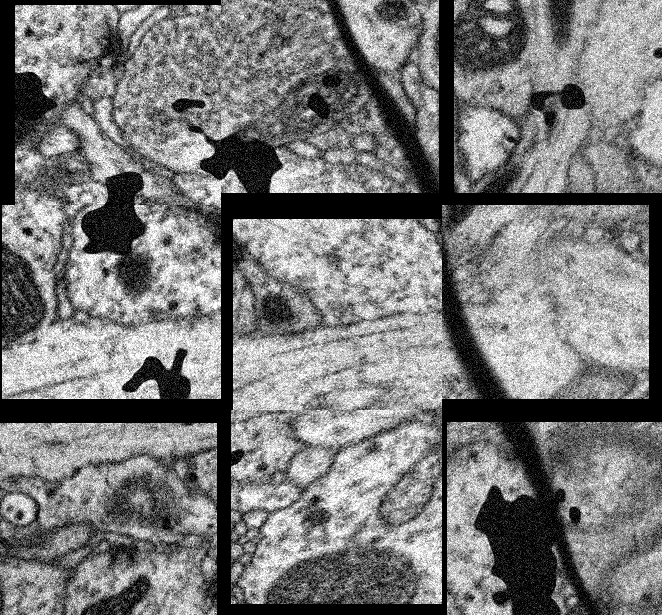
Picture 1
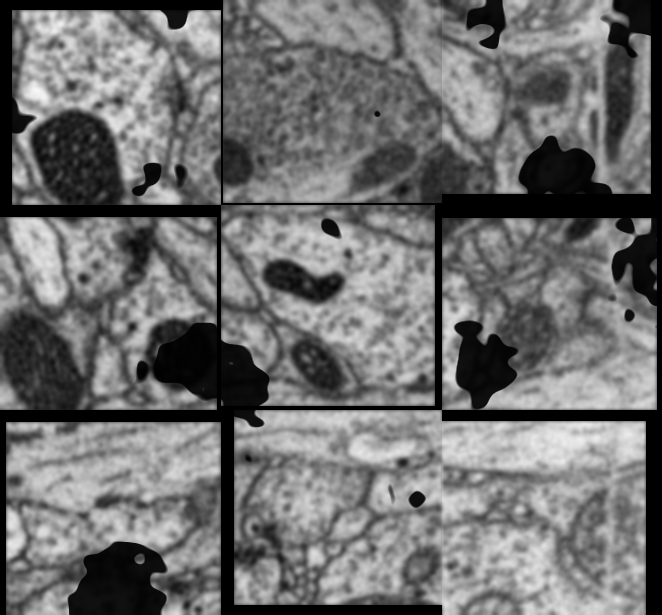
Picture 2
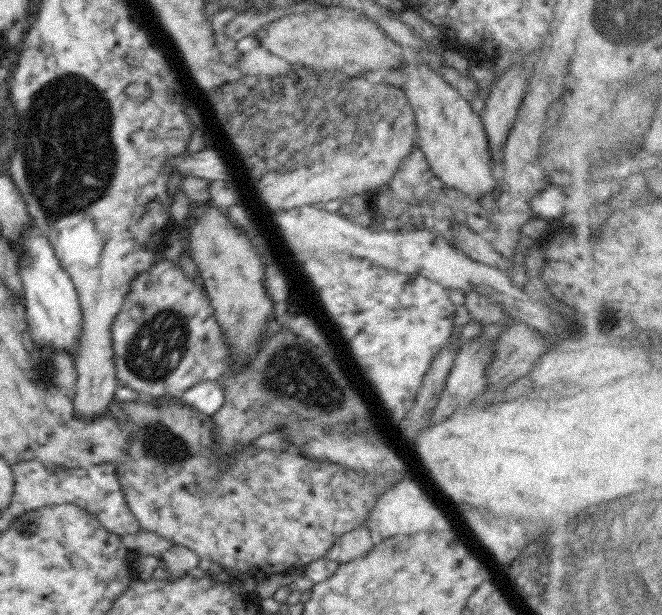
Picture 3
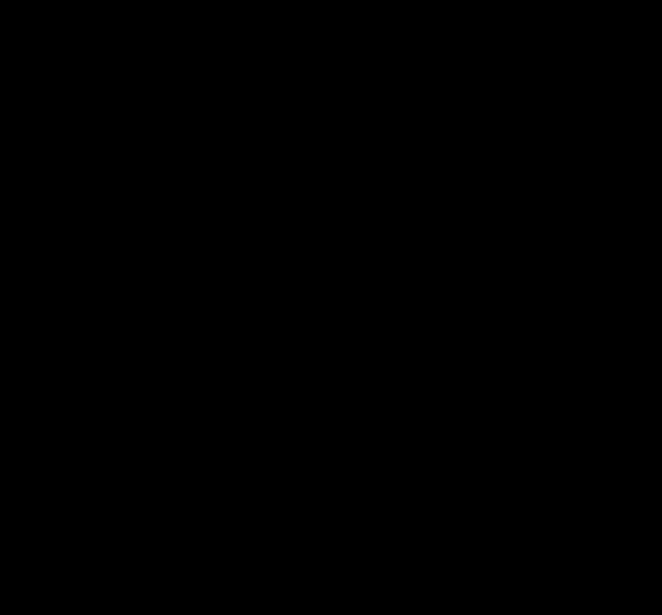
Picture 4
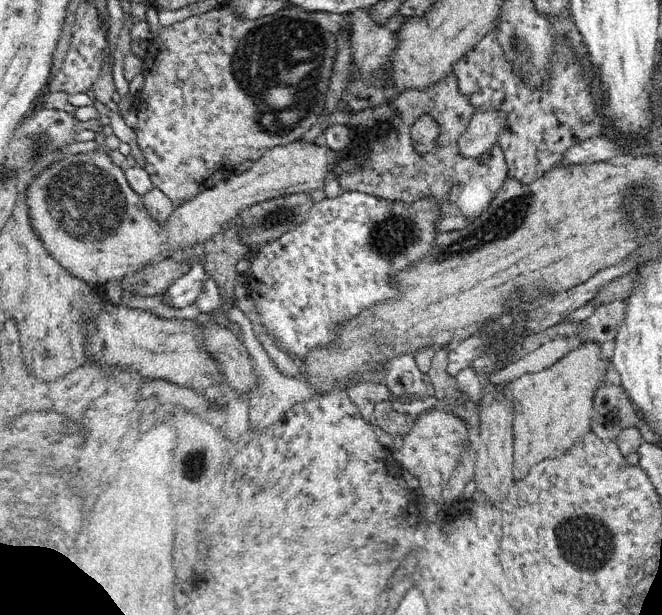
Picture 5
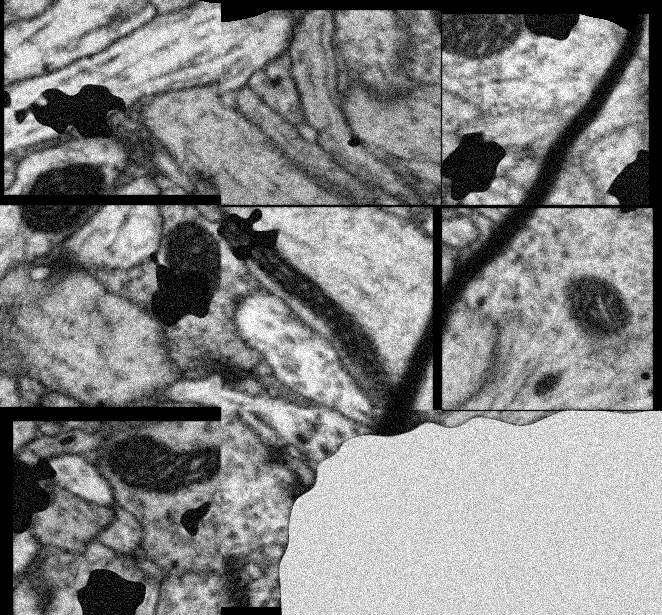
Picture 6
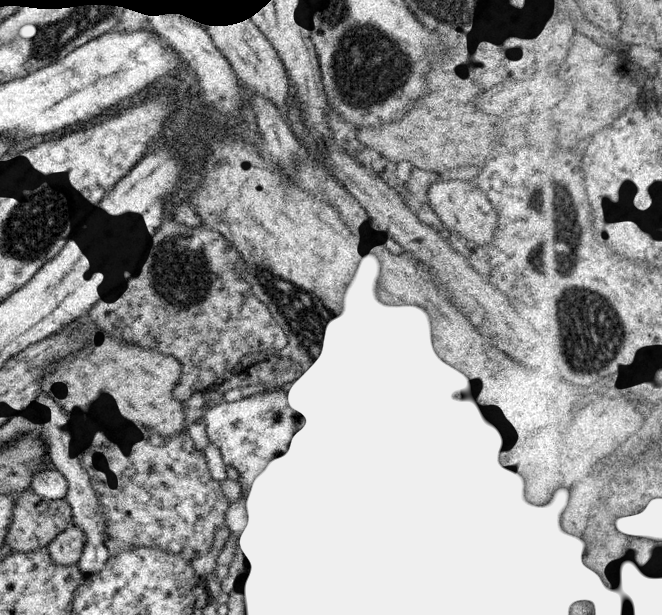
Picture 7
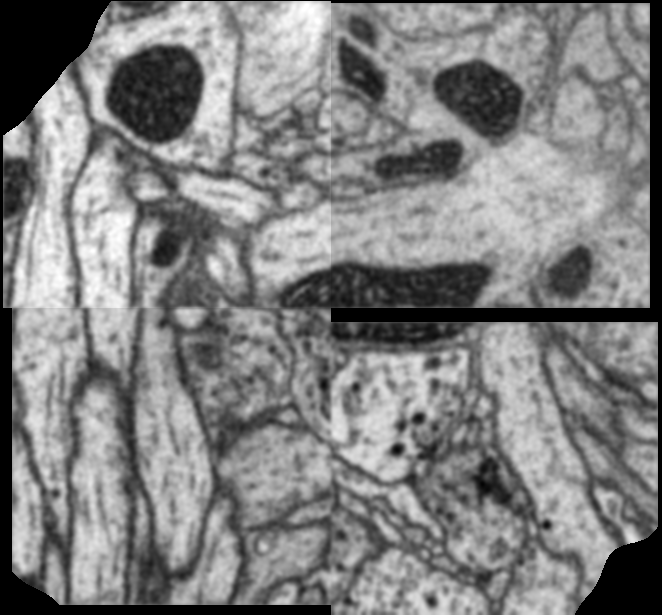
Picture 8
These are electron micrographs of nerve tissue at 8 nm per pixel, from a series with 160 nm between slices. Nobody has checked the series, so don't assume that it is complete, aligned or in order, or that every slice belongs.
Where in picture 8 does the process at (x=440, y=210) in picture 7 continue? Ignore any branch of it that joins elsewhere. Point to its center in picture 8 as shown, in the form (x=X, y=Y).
(x=334, y=114)

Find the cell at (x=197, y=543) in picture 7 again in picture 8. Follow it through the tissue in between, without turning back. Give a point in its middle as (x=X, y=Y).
(x=349, y=542)

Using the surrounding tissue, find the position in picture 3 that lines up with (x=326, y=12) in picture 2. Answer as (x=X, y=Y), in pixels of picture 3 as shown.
(x=298, y=22)

